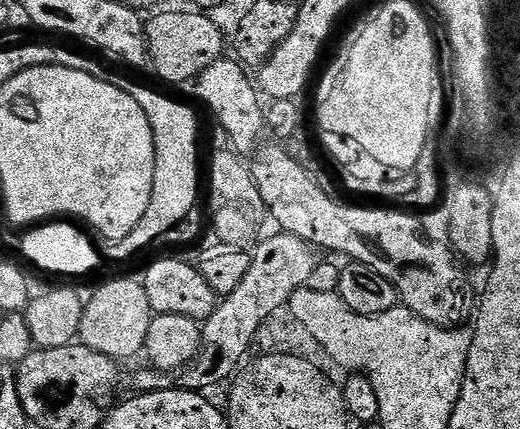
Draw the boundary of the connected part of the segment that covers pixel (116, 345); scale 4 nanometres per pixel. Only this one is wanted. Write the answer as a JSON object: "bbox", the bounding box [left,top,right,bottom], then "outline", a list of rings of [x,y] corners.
{"bbox":[79,277,153,361],"outline":[[[112,277],[105,287],[96,291],[96,296],[87,300],[84,316],[80,322],[79,342],[111,359],[123,361],[131,355],[140,355],[144,349],[146,333],[153,321],[150,301],[146,301],[146,289],[143,282],[132,279]]]}

